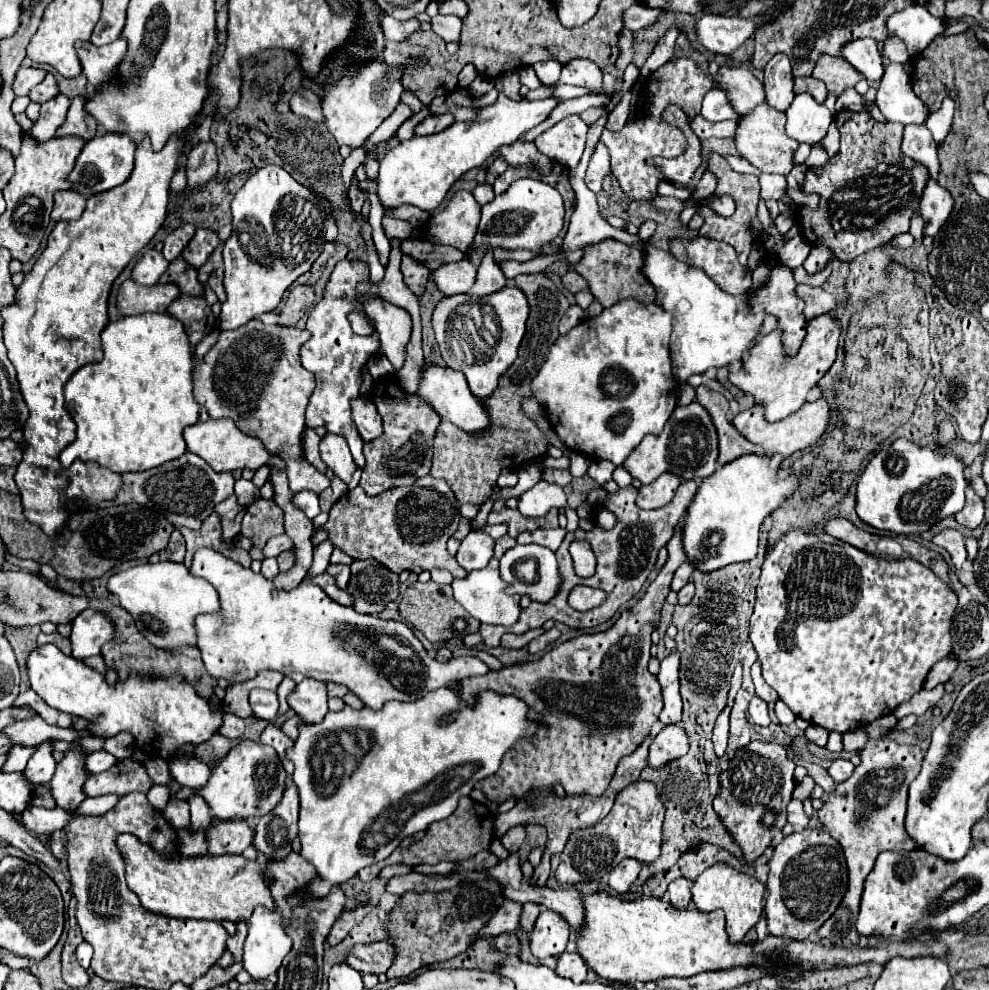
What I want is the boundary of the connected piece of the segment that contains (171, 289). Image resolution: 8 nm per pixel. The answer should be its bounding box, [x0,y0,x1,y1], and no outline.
[117,278,179,316]

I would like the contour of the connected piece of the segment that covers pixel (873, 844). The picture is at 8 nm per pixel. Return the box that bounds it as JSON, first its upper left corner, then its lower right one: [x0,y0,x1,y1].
[817,714,923,946]

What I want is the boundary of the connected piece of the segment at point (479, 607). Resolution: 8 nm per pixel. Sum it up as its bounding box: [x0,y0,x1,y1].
[451,568,521,626]

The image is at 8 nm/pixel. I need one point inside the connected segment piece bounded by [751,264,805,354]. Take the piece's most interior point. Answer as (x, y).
(778, 298)

